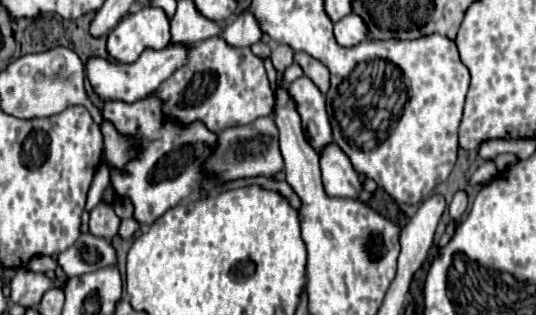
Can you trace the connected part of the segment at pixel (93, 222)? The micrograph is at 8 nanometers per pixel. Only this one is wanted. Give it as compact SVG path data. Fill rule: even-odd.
M100 202L92 212L90 212L90 232L94 236L100 236L100 238L106 238L106 240L112 240L118 232L118 224L120 224L120 218L114 214L112 206L106 204L106 202Z

